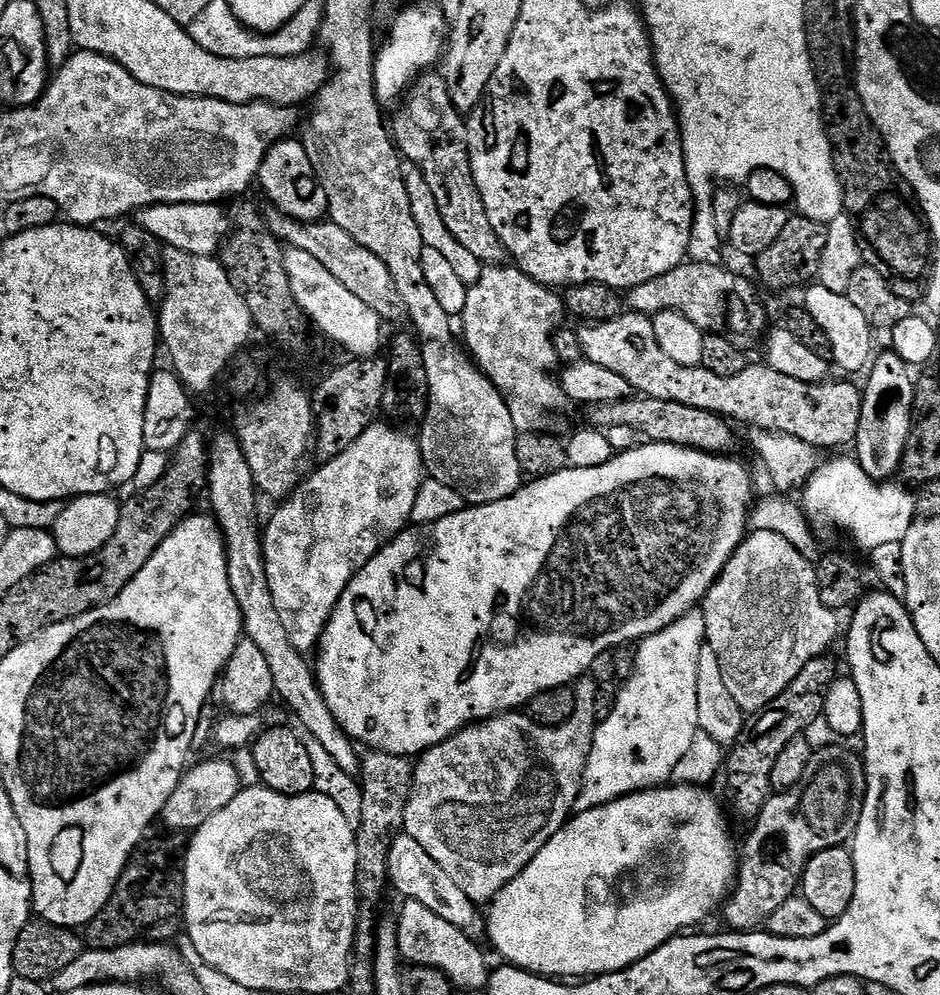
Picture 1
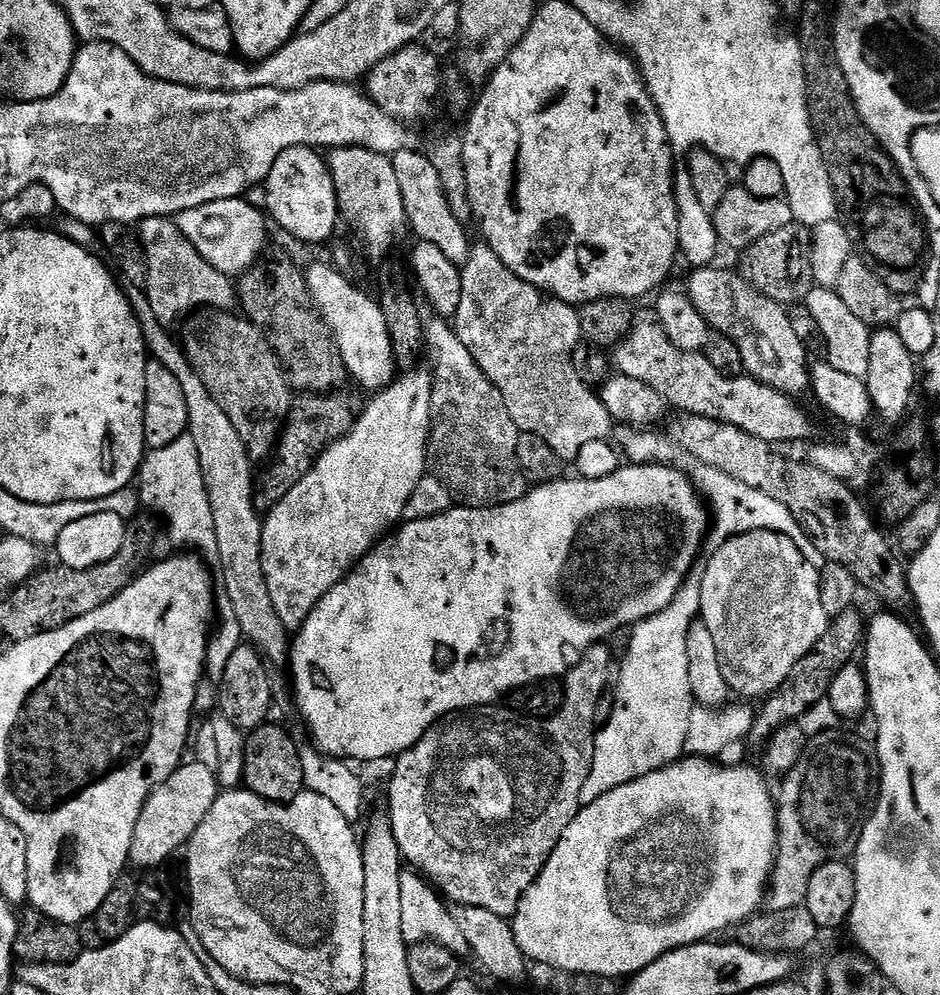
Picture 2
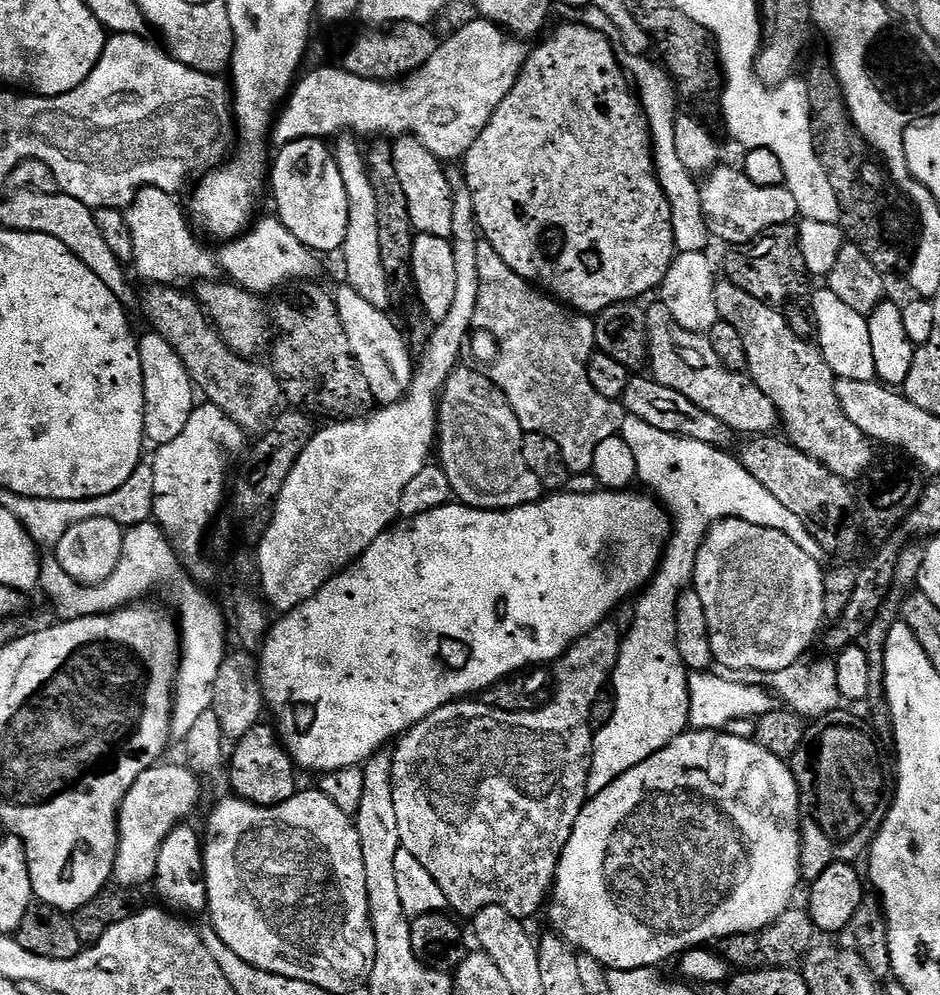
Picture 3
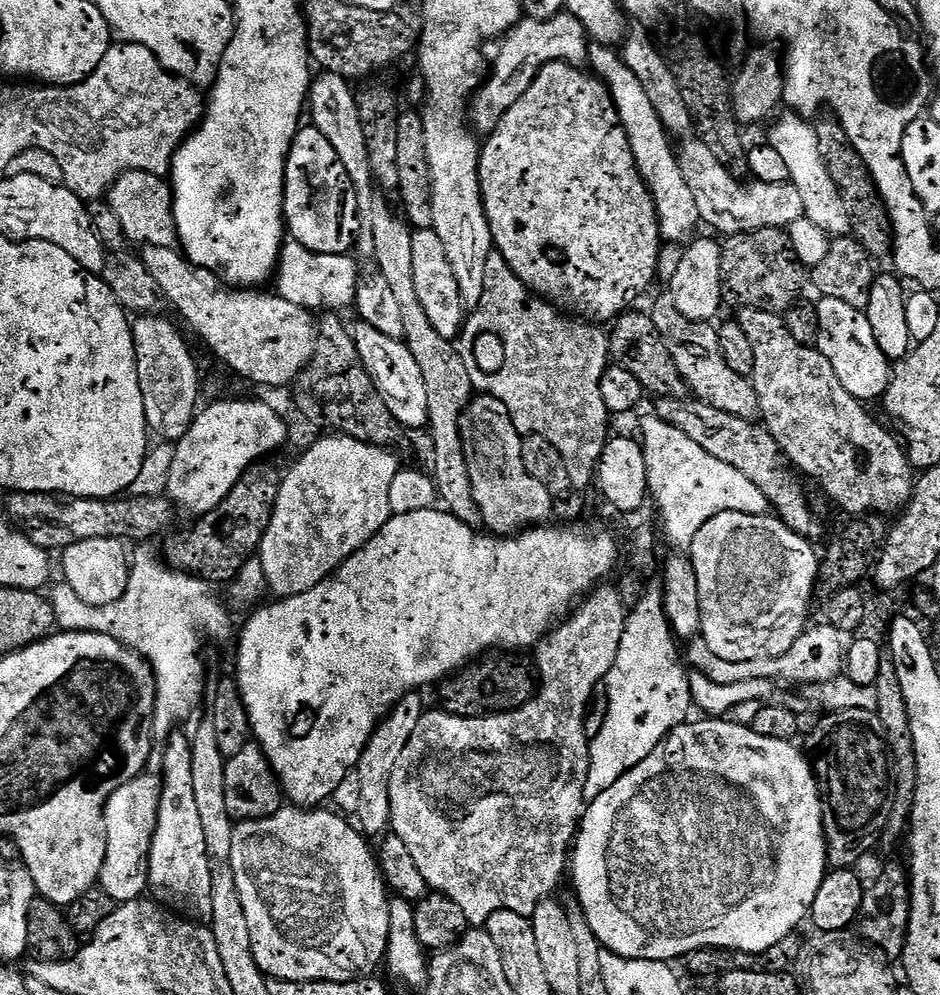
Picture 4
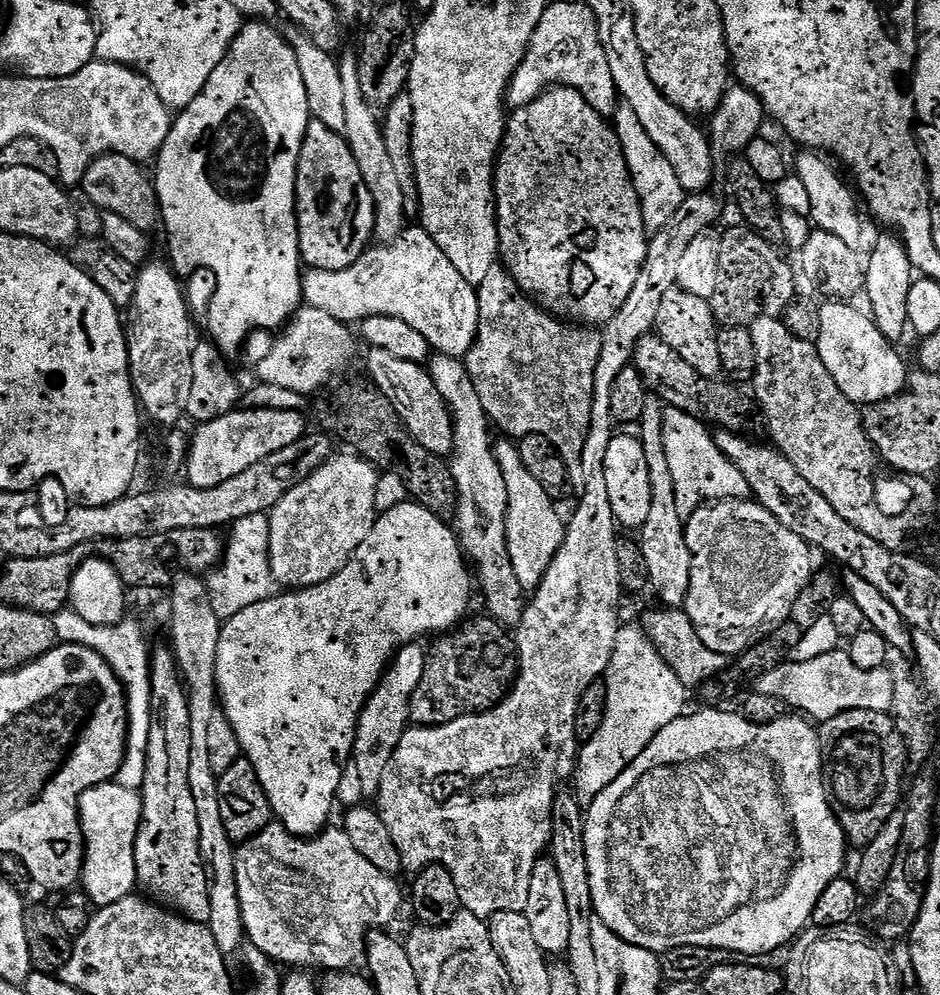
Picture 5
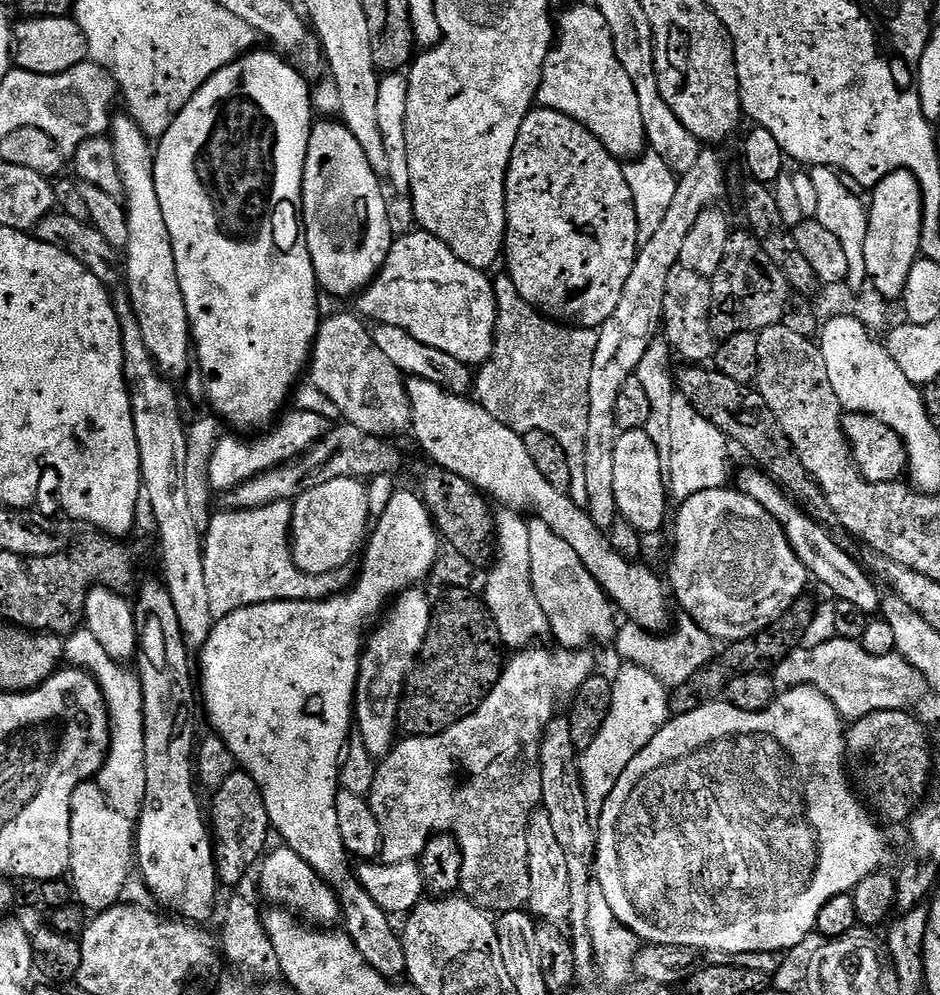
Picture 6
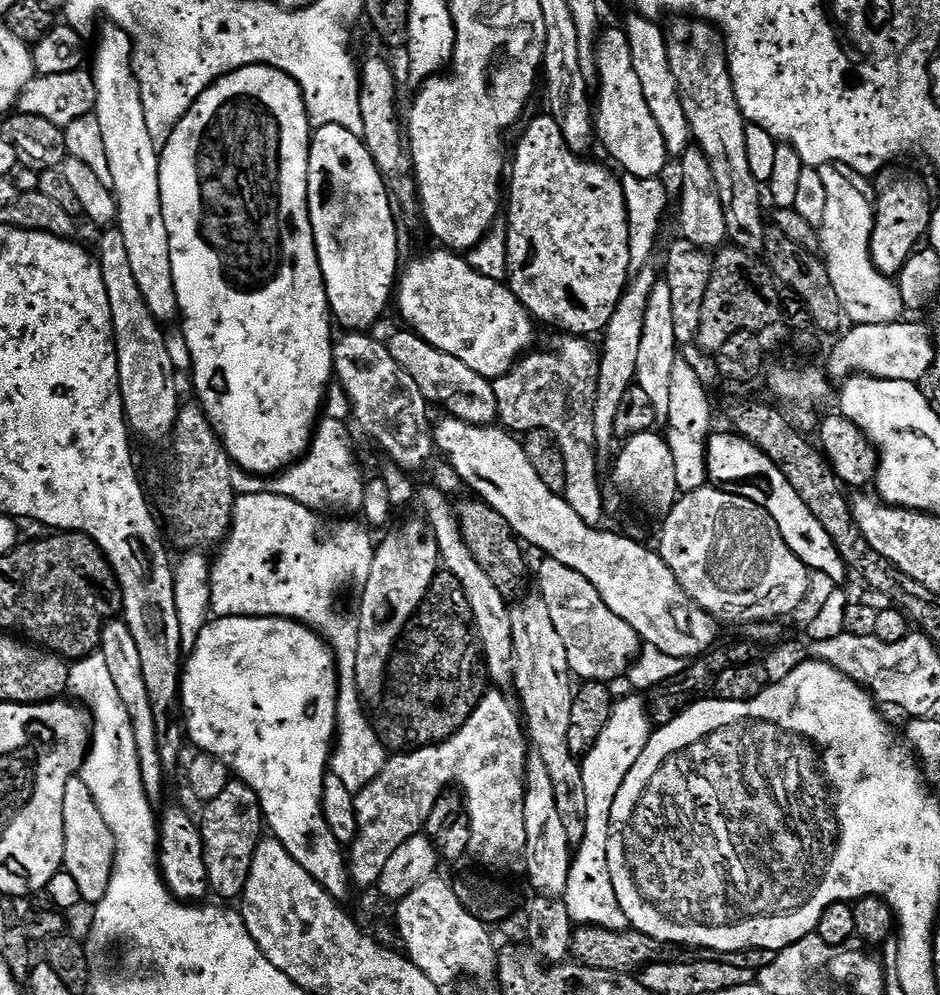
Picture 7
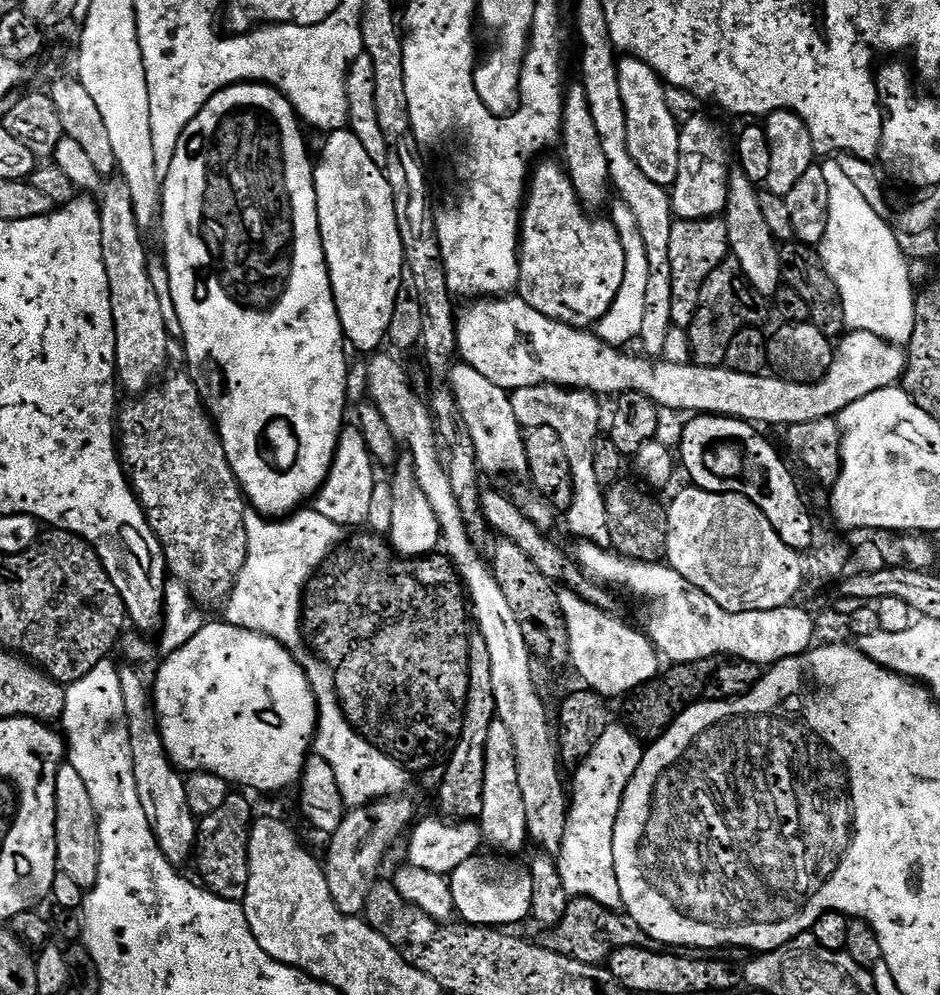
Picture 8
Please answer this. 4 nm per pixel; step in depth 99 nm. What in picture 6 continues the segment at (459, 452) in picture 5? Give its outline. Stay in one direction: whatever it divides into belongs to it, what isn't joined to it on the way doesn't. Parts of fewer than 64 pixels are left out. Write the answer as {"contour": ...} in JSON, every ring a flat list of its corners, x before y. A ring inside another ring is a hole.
{"contour":[[500,510,495,513,494,553,496,561,488,572,482,599,500,631,500,640,505,649,523,650,535,645,549,635,548,619,538,606,534,594,534,582,530,574,530,530,528,520,515,510]]}

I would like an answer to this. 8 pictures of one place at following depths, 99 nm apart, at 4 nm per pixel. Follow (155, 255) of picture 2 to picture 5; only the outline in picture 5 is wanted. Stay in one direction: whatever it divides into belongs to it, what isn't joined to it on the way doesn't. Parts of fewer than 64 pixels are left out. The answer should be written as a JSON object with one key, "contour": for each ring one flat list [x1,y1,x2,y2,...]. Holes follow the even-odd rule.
{"contour":[[108,152,93,162,84,175,82,191,104,212,113,212,126,222,134,222,142,231,151,233,161,219,160,205,156,198,153,181,143,172,135,160,126,158,117,152]]}

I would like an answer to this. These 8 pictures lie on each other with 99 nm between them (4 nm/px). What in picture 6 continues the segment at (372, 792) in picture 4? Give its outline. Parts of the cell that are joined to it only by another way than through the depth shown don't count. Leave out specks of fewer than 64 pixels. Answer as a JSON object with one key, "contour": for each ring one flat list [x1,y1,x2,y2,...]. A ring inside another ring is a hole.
{"contour":[[417,586,400,593,383,613,382,619,371,629,363,652,360,653,360,669,356,679,356,703,354,705,354,728,360,736,358,743,366,746,373,760,379,762,392,753,398,740,398,710,404,699,404,672,408,672,408,664,412,664,412,656,416,656,416,648,420,648,420,640,424,640,424,628,428,628,428,604,424,604,429,593]]}

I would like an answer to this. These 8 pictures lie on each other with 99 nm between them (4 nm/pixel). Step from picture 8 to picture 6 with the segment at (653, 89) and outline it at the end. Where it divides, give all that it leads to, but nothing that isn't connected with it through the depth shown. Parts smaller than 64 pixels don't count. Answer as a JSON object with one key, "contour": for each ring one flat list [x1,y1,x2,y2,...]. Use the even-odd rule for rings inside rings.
{"contour":[[595,3,580,4,558,20,558,31,552,48,548,51,536,91,536,104,566,114,586,126,590,134,594,134,594,138,598,138,598,142,602,142,602,146,606,146,606,150,610,150,610,154,621,161,631,161,645,151,648,134,642,120,642,106,638,104,638,90,634,90,634,82,630,82,626,66,622,66,622,62,618,60,610,26,606,26,606,18,602,18,602,10,598,10]]}

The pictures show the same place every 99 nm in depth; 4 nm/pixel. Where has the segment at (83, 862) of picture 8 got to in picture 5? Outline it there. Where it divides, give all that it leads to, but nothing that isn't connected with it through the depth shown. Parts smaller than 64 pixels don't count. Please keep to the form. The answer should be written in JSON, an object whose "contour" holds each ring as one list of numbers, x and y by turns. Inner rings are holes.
{"contour":[[115,782,99,784,80,795,80,825,84,831,82,892,97,909,114,906,137,891,136,839,144,801,135,788]]}

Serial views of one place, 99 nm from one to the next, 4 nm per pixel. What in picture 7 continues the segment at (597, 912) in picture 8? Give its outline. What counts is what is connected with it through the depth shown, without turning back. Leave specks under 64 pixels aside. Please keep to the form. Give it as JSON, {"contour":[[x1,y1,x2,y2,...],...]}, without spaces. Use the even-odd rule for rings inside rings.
{"contour":[[580,926,572,933,571,955,577,961,598,970,614,970,615,972,639,973,647,964,661,964,662,962,718,962,725,960,730,966,742,966,748,968,753,974,759,973,761,968,770,966,774,962,775,952,765,948,750,948,747,952,725,952,722,954,713,948,684,947,678,944,663,944,646,934,635,930,627,932,615,932,605,928]]}

